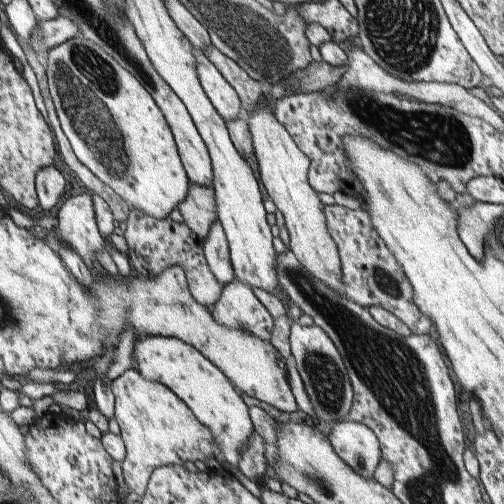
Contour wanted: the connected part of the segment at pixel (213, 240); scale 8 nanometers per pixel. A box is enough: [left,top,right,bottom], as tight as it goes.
[203,222,235,286]

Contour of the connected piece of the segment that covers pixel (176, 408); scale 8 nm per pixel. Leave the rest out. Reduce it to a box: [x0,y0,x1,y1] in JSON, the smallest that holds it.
[111,368,221,498]

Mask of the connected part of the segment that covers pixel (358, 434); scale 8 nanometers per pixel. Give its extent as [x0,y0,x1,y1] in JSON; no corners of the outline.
[327,421,382,479]

